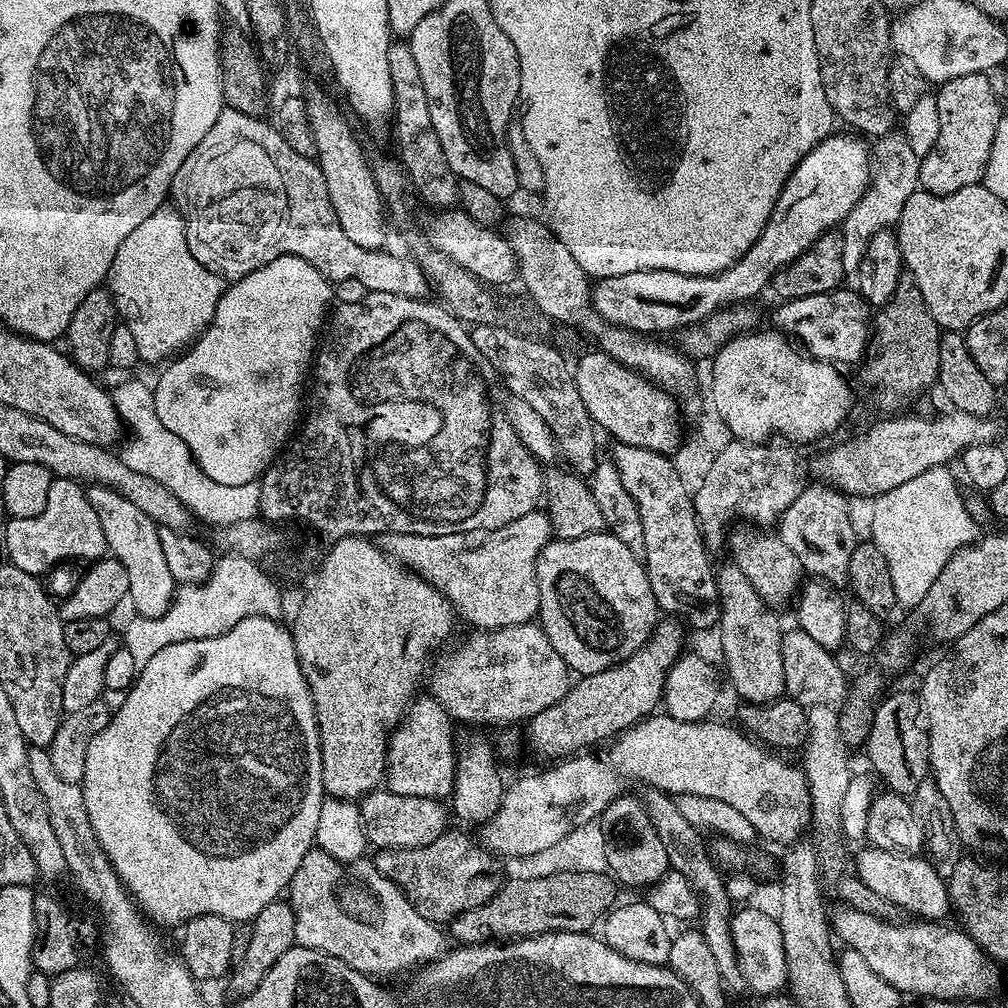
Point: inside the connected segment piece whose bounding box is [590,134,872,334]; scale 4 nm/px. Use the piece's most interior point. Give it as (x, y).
(824, 187)

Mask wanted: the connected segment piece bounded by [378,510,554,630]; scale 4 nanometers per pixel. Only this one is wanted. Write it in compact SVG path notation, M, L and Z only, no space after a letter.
M537 510L530 514L522 514L522 518L518 518L514 522L510 522L506 526L498 526L494 530L470 530L469 532L455 532L454 534L398 534L397 532L385 532L379 537L378 543L382 551L387 556L392 557L397 564L402 564L409 568L412 572L418 573L423 580L430 582L430 586L434 586L439 592L451 602L455 615L461 621L464 620L476 630L487 630L490 628L505 628L506 626L514 626L515 624L526 624L537 619L540 610L540 595L538 594L538 578L536 577L536 559L542 549L547 546L548 541L553 539L552 523L548 520L548 513L544 510Z

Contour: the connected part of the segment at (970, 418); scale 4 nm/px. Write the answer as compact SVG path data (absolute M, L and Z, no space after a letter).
M948 410L945 416L904 416L892 414L880 418L877 424L857 434L853 440L824 452L816 460L816 472L821 481L830 488L836 488L849 498L870 496L877 498L894 490L894 486L902 486L902 482L910 482L910 478L918 478L926 470L951 465L952 459L959 457L965 450L975 444L991 444L997 439L995 419L986 416L975 416L965 412Z

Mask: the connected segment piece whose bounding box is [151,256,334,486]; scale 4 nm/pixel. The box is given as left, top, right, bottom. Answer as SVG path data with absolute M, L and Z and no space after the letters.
M297 256L274 258L225 291L212 323L183 355L167 365L156 388L154 384L151 399L162 426L186 442L196 465L214 482L222 482L222 486L257 482L284 451L302 416L300 391L305 391L318 337L330 312L328 303L333 300L333 285L310 262Z

